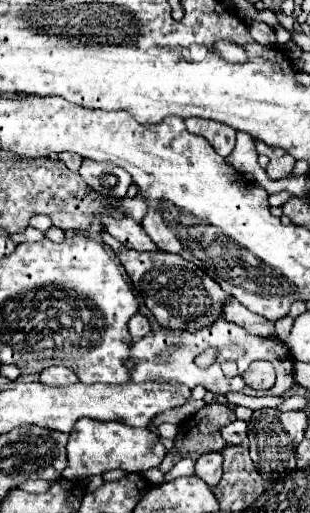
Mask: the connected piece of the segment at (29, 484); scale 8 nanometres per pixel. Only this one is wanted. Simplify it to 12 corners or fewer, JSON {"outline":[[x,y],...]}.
{"outline":[[26,480],[19,488],[42,493],[50,488],[45,480]]}

